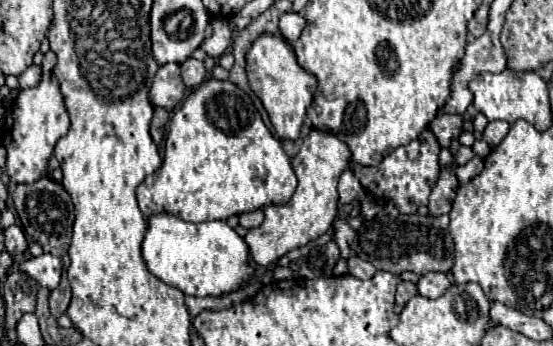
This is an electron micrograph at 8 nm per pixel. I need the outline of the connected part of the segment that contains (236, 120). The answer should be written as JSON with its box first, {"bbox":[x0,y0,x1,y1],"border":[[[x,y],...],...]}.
{"bbox":[136,80,296,222],"border":[[[206,80],[194,90],[182,108],[172,116],[170,132],[166,138],[162,166],[148,176],[136,190],[138,206],[144,216],[158,210],[170,210],[188,222],[228,220],[232,214],[244,214],[268,208],[270,204],[286,204],[296,190],[296,174],[290,166],[280,140],[276,140],[264,126],[250,96],[234,86],[230,80]]]}

